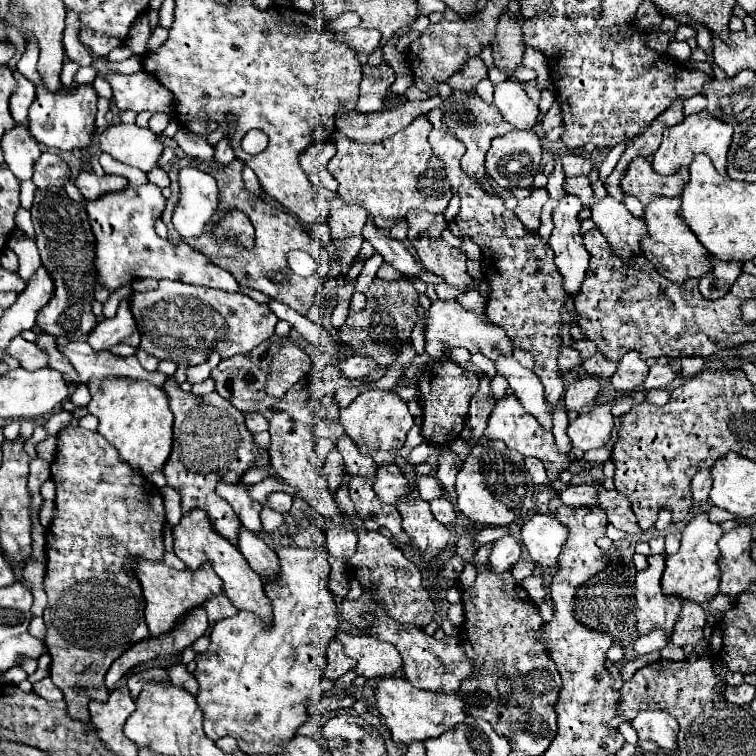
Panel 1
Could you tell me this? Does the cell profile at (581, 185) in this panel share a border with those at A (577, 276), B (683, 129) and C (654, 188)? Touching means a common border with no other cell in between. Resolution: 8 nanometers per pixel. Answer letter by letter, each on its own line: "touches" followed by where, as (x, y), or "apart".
A: touches (576, 196)
B: apart
C: apart

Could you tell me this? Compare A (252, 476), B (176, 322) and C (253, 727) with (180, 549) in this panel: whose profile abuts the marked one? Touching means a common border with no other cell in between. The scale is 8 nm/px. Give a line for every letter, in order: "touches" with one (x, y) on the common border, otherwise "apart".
A: apart
B: apart
C: touches (270, 610)

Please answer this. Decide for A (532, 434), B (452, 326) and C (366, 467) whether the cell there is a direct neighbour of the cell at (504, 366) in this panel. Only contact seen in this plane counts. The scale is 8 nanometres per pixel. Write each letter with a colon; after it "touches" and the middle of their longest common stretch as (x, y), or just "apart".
A: touches (530, 415)
B: touches (502, 355)
C: apart

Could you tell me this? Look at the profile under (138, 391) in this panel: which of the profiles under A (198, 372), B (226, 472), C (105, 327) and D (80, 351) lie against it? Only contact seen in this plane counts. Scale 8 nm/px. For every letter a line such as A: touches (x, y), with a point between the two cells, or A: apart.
A: apart
B: touches (172, 426)
C: apart
D: touches (128, 379)

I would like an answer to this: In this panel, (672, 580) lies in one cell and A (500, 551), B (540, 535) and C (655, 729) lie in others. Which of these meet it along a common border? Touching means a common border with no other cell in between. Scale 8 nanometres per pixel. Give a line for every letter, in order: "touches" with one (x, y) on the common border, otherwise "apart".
A: apart
B: apart
C: apart

